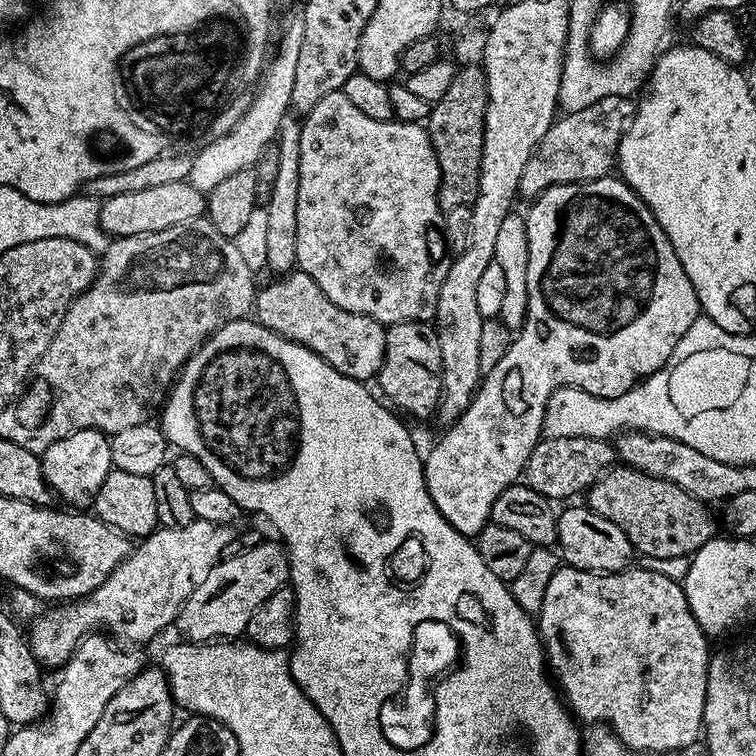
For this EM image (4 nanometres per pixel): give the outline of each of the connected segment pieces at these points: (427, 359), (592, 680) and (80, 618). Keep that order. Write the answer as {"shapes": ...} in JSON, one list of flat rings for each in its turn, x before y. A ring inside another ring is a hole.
{"shapes":[[[411,320,405,324,393,324,387,329,386,350,384,351,384,361,380,367,378,383,379,391,387,397,393,405,398,404,404,411,412,416,429,416,435,413,440,407,440,396,442,390,442,350,438,346,436,329,431,323,417,322]],[[560,566,560,569,549,578,548,585,544,588,544,597,540,600,538,631,540,643,544,646,546,663,554,675,555,681,562,689,566,703,577,721,588,726,601,722,607,724,627,748,633,748,638,754,644,754,644,752,676,752,679,748,688,748,695,740,701,739,704,727,704,707,706,706,706,682,708,681,708,662,710,659,708,644,710,644,710,640,704,635,690,610,681,581,672,580,669,576,663,576,661,572,651,572,639,566,629,566,622,572,606,573,587,572,581,568],[564,656,572,668,564,668]],[[198,519,177,528,157,527,156,531,143,537,135,545,134,550,109,574,106,582,95,588,91,595,79,597,63,606,49,607,52,608,49,612,42,613,33,622,32,629,29,627,26,632,32,653,41,665,48,667,49,664,53,670,59,670,70,659,85,636,91,636,101,630,117,641,125,640,120,642,128,646,140,646,136,644,144,644,147,640,154,639,163,628,168,628,171,624,173,627,177,623,186,598,190,598,190,594,194,594,194,590,202,586,202,582,206,582,210,570,214,570,214,566,220,563,226,546,230,546,237,534,233,525]]]}

